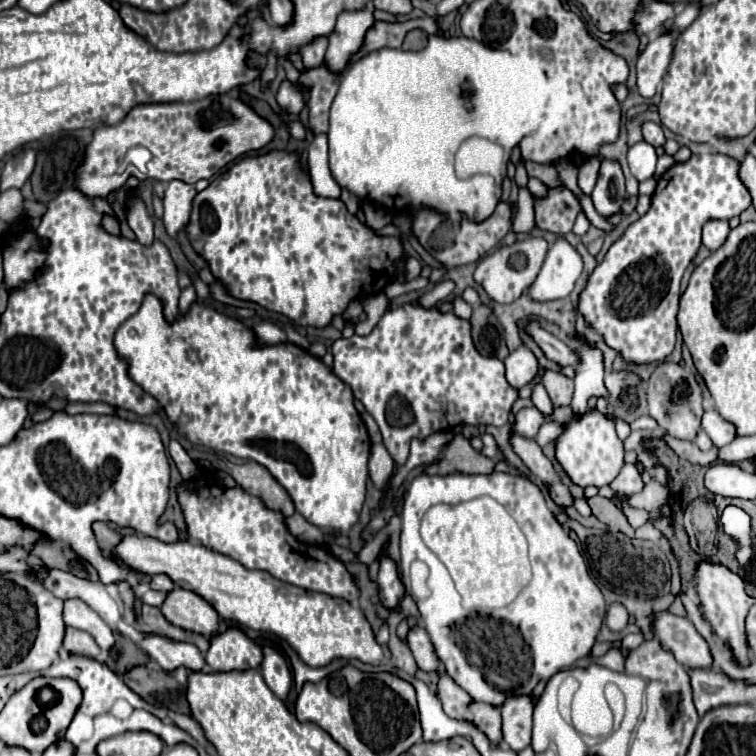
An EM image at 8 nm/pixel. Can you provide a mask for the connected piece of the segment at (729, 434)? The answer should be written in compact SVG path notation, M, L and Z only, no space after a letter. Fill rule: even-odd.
M706 411L706 415L702 417L702 427L716 447L724 447L736 439L736 427L722 419L716 411Z

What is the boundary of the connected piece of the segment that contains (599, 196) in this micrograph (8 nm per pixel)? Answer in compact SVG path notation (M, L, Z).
M602 159L598 181L592 191L594 207L600 215L608 217L616 211L620 211L620 205L624 201L624 175L620 169L620 163L616 159Z

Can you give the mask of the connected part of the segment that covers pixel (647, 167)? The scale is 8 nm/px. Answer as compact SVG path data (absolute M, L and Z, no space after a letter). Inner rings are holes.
M640 141L628 149L628 165L638 181L646 181L656 169L656 151L650 143Z

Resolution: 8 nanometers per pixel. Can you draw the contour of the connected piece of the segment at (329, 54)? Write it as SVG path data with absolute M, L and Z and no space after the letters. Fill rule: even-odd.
M364 7L358 11L344 11L338 21L334 31L328 37L328 51L326 51L326 63L332 71L344 73L348 69L348 59L352 53L358 51L362 45L364 33L368 27L372 27L374 15L372 7Z

